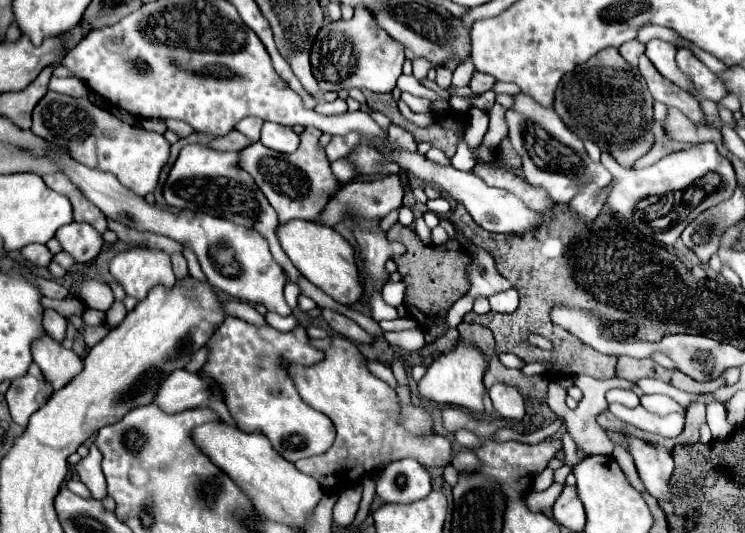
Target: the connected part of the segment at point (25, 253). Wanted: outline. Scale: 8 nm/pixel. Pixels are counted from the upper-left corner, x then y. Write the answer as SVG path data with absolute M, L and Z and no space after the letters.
M26 245L22 251L22 257L28 259L32 265L38 265L38 267L48 267L48 263L52 261L52 253L48 251L46 245Z

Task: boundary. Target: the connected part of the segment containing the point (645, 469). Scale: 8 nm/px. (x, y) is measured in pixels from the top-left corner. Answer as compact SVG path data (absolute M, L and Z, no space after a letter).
M626 437L626 447L636 461L640 479L656 499L672 499L670 477L674 471L672 455L660 445L650 445L636 437Z

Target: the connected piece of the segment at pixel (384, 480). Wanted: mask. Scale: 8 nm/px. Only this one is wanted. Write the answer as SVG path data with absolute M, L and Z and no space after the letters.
M400 459L390 463L376 485L376 493L384 503L400 505L424 499L430 491L430 473L416 459Z

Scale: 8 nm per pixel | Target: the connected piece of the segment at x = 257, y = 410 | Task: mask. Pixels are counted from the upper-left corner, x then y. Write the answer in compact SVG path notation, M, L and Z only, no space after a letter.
M226 317L208 341L208 347L210 357L202 373L222 387L226 407L242 431L266 435L272 447L292 463L326 453L332 447L336 437L332 421L300 399L292 379L284 371L288 363L312 365L324 357L322 351L308 343L308 333L302 325L290 333L282 333L270 325L256 327L242 319Z

